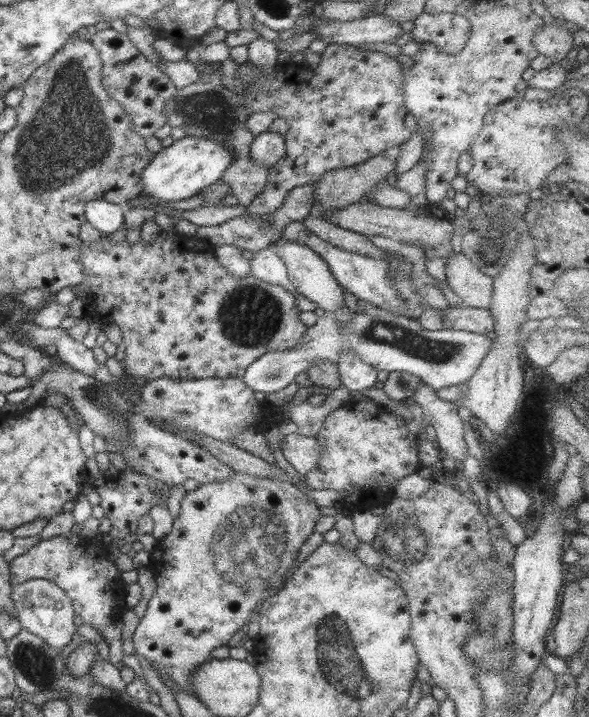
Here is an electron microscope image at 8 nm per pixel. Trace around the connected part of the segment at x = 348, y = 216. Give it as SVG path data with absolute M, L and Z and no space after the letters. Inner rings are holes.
M359 201L358 203L348 205L345 208L333 209L332 212L322 212L315 217L322 219L329 225L333 224L337 228L347 230L362 235L365 238L371 236L387 237L399 241L401 244L413 244L419 245L421 250L434 250L433 247L437 244L443 244L452 238L454 232L453 224L445 220L437 218L431 218L428 214L422 214L415 216L409 209L395 209L395 208L384 208L378 205L370 204L369 201Z

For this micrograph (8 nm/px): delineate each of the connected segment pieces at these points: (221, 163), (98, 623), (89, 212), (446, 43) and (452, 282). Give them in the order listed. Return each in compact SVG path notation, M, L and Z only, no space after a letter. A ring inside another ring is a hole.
M195 136L174 140L171 145L155 153L153 159L141 171L141 195L163 202L185 200L198 194L202 188L217 183L223 171L229 167L231 159L233 159L231 148L215 140Z
M66 535L41 539L26 552L10 560L8 566L11 585L41 578L62 588L71 599L74 615L96 631L109 622L120 620L120 615L127 609L123 604L125 584L121 581L120 571L109 561L108 549L97 547L92 538L83 539L77 545L72 544Z
M91 200L85 204L84 218L86 222L101 235L117 232L123 223L124 206L112 204L106 200Z
M422 13L412 21L413 29L409 33L413 42L434 44L445 54L459 52L465 46L465 38L469 36L469 21L454 13Z
M460 253L444 260L445 283L459 298L459 306L488 309L492 298L492 278L478 272L474 264Z

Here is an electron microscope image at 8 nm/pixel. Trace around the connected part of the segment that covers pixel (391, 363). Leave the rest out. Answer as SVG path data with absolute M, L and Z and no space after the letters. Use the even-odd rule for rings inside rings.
M377 309L375 316L353 313L347 323L337 323L333 316L323 314L311 327L306 327L294 348L263 354L249 364L241 379L253 392L277 392L313 362L328 361L337 365L340 353L349 350L376 371L413 373L436 392L439 388L466 383L493 346L492 339L485 335L446 327L426 330L419 327L413 318L391 314L383 309Z

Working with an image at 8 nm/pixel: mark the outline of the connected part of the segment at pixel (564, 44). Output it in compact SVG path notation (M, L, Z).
M555 20L545 25L532 38L533 46L539 55L551 58L557 63L561 58L571 57L572 34L563 27L563 22Z

